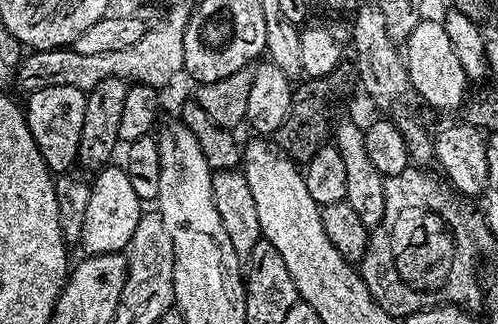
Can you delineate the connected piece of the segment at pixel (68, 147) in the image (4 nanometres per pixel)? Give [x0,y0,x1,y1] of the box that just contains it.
[26,86,87,172]

